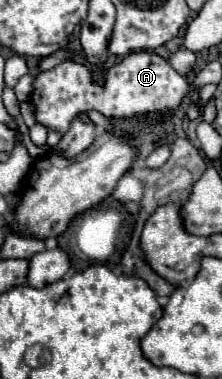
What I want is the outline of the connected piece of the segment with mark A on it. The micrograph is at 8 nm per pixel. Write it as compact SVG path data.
M140 51L130 53L118 65L114 65L108 71L106 83L102 87L92 81L92 73L86 65L66 59L54 69L44 71L36 77L30 101L36 107L38 123L46 125L48 129L66 133L74 117L92 109L100 111L106 117L134 117L146 113L172 111L180 105L188 89L190 89L188 81L176 69L172 69L166 59L162 59L156 53Z

